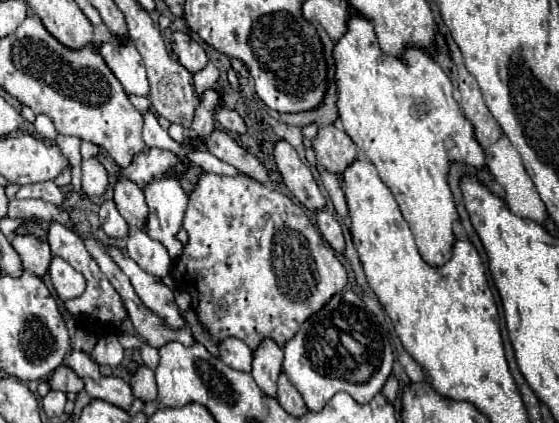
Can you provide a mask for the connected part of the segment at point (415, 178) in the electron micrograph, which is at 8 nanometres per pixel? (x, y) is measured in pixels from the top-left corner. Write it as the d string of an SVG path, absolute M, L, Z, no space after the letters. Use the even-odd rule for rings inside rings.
M347 16L347 32L333 46L335 60L335 84L337 84L337 110L351 136L359 154L365 156L377 168L381 180L393 192L399 210L409 224L415 244L423 260L431 266L443 266L451 258L451 246L455 242L453 222L457 220L455 202L447 184L449 162L465 162L475 168L485 166L485 156L481 146L475 142L475 132L471 122L463 116L459 104L453 100L453 84L433 58L421 48L407 48L401 58L385 56L379 50L373 24L359 16Z

